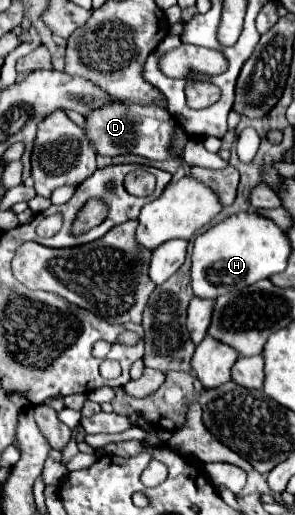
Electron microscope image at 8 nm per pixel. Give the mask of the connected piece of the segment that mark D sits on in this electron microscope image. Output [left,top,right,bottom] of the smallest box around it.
[85,102,175,160]

